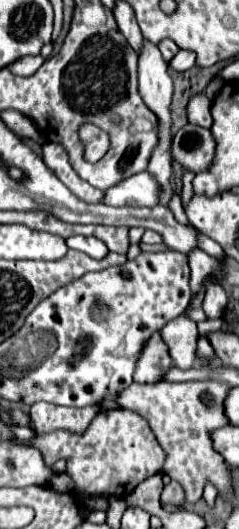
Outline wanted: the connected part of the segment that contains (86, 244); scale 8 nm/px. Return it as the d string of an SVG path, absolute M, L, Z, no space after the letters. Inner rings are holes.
M75 235L75 237L69 237L67 239L67 245L69 249L77 249L77 251L83 251L87 253L89 257L95 257L95 259L103 259L109 249L103 241L95 239L95 237L83 237L83 235Z

